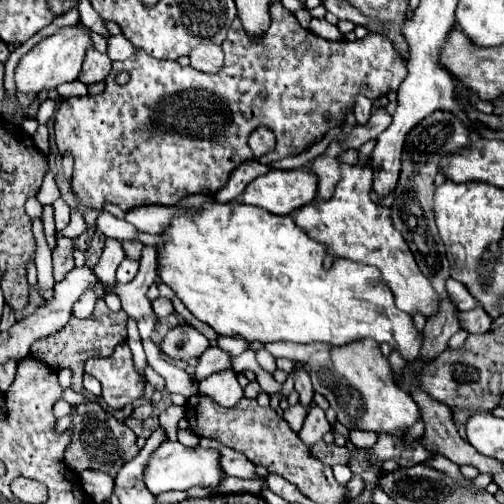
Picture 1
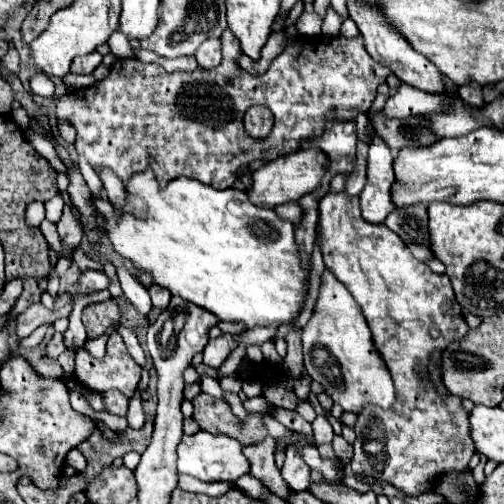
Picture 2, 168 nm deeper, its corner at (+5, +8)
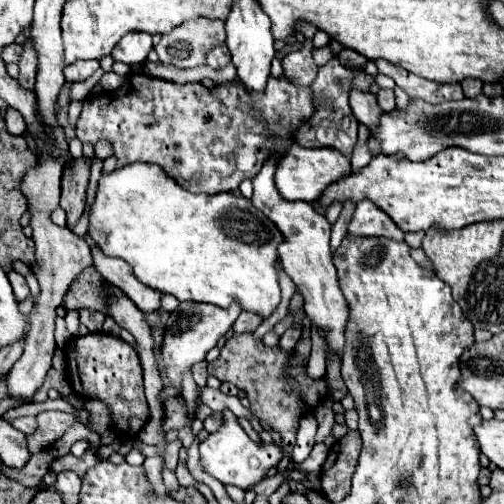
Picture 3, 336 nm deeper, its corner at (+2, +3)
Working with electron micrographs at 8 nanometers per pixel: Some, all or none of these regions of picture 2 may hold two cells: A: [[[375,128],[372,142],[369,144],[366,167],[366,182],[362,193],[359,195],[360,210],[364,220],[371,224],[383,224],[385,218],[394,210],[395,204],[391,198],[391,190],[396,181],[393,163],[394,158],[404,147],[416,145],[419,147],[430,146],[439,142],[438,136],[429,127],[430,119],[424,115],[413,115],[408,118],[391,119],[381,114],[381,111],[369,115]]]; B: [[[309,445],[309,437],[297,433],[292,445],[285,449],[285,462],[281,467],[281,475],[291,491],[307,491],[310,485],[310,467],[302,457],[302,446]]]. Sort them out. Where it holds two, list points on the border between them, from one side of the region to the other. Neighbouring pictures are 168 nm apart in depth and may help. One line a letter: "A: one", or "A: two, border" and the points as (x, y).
A: two, border (376, 133), (387, 143), (390, 153), (394, 157)
B: one

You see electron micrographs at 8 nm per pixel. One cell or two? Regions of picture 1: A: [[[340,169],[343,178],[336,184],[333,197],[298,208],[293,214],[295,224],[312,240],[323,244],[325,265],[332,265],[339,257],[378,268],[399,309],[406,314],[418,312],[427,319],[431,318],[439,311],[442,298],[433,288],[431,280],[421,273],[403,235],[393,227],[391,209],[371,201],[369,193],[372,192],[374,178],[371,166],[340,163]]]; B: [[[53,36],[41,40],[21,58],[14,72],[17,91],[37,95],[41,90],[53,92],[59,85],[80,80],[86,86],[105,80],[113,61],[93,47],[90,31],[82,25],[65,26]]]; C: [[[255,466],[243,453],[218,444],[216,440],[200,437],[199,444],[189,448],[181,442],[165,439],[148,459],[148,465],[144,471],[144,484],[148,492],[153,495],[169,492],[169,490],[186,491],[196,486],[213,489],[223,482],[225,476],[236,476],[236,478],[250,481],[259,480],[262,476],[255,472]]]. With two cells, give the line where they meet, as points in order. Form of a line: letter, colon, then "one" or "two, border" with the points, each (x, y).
A: one
B: two, border (92, 47), (84, 55), (78, 78)
C: two, border (199, 444), (204, 447), (215, 447), (218, 450), (219, 462), (226, 475)

